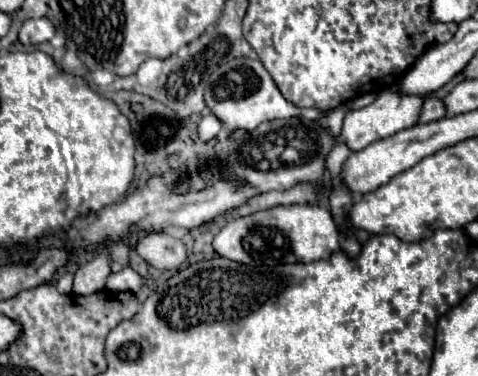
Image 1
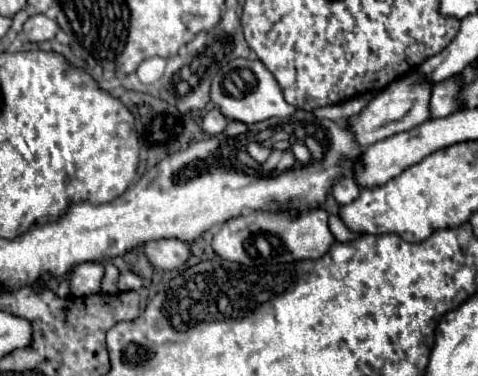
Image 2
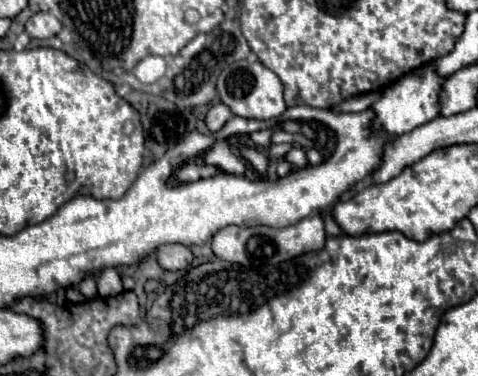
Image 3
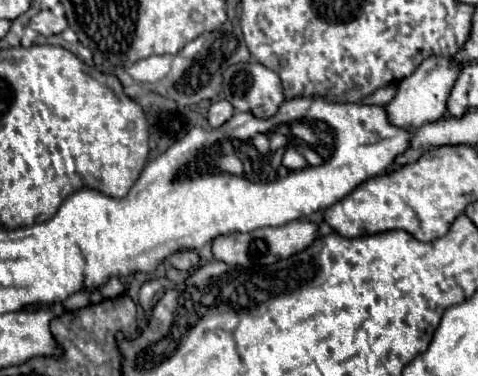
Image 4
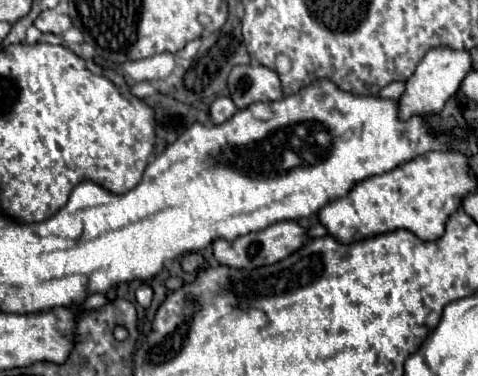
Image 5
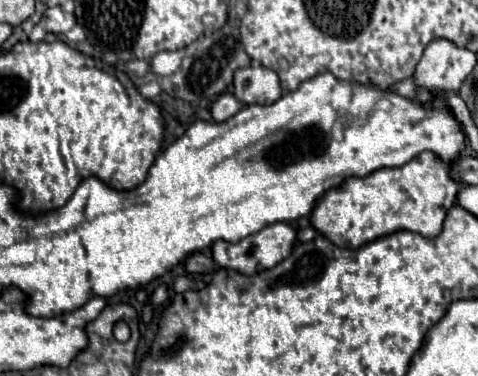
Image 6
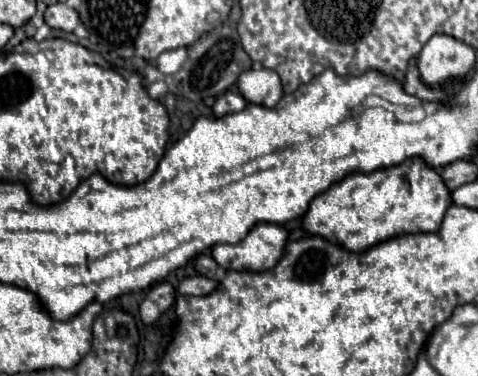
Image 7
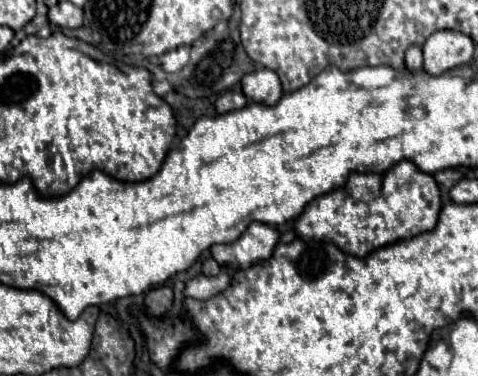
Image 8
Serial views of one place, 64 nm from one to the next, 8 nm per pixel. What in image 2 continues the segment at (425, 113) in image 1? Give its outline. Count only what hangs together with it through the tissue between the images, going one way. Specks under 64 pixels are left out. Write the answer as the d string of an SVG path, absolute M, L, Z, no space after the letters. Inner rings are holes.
M456 78L436 84L432 88L432 98L430 98L430 118L450 116L452 112L456 112L458 110L458 102L456 102L458 90L460 90L460 84L456 82Z

